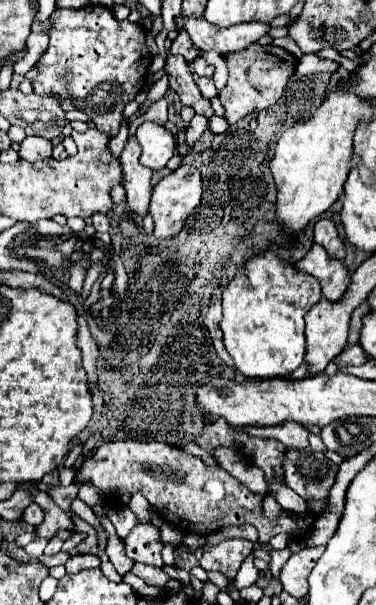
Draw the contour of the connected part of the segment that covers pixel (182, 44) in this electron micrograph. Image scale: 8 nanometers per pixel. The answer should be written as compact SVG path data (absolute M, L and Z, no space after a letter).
M180 30L180 32L178 32L176 40L174 40L172 46L170 46L170 52L184 56L186 62L192 62L192 60L198 56L198 52L196 52L196 48L192 46L192 40L188 38L186 30Z

